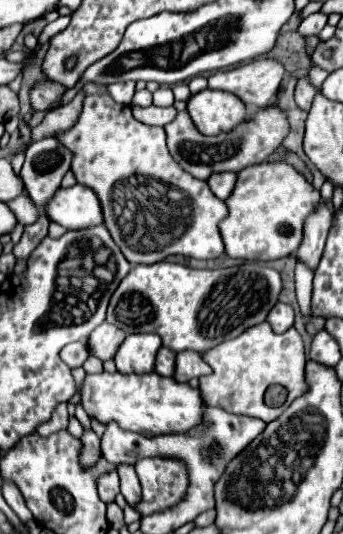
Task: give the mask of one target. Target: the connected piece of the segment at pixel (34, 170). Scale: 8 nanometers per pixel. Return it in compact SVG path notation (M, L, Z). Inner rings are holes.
M57 138L33 142L25 152L21 178L35 206L47 216L47 204L61 186L63 176L71 168L73 152Z

